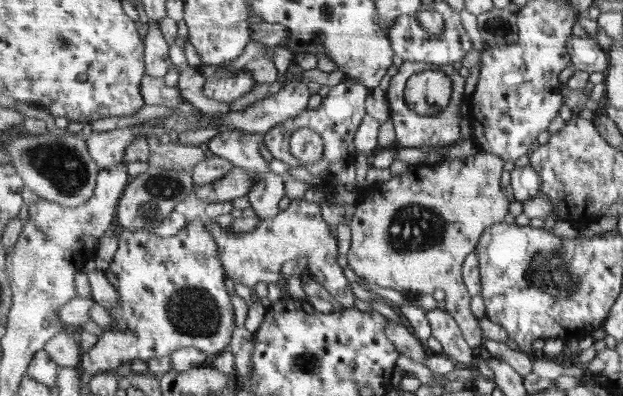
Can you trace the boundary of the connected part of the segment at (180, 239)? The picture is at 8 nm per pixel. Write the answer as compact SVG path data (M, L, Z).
M195 218L171 238L160 238L154 231L122 228L118 236L117 251L104 274L117 290L121 306L110 310L115 319L115 328L105 330L97 343L82 354L80 366L87 377L109 372L121 364L131 364L131 360L135 358L147 361L160 356L171 356L185 347L195 347L214 357L231 344L237 324L235 310L225 286L228 271L221 262L219 244L213 240L213 234L209 234L207 226L203 226L199 218Z

